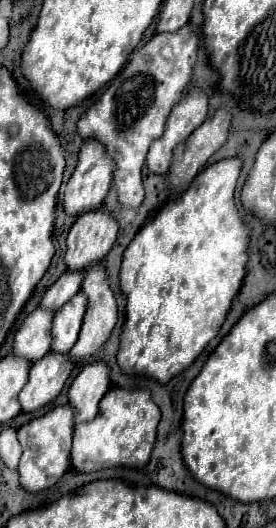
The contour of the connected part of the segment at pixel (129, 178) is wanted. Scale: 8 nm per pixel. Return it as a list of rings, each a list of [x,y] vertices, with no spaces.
[[[189,24],[171,34],[155,34],[143,48],[131,54],[129,62],[109,82],[99,102],[95,102],[77,122],[79,136],[83,140],[99,140],[115,162],[113,184],[119,204],[125,208],[141,206],[145,198],[141,168],[151,142],[163,136],[165,120],[183,96],[183,88],[189,82],[195,64],[197,46],[199,36],[195,36]]]

